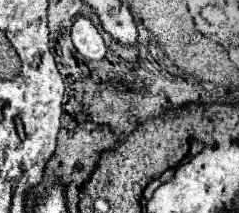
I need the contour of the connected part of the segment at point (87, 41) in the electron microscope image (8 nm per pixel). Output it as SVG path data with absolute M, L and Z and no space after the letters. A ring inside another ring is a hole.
M78 17L70 29L70 37L72 43L76 47L76 51L88 59L88 61L98 61L106 55L106 45L102 35L98 33L98 29L94 27L94 23L88 17Z

